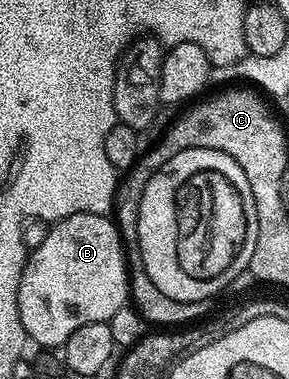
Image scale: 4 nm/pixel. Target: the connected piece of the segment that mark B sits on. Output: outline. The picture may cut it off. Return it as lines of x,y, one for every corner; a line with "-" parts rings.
77,213
71,217
63,217
60,221
55,221
48,228
44,243
40,247
29,250
26,266
22,269
20,275
20,287
18,288
18,310
20,311
20,323
24,327
27,338
31,342
36,343
38,347
62,347
65,345
69,336
74,331
84,327
88,323
100,323
101,321
109,322
112,315
116,315
116,311
120,311
120,307
128,304
130,296
130,278
126,267
126,250
122,247
122,237
118,232
118,226
109,216
101,213

